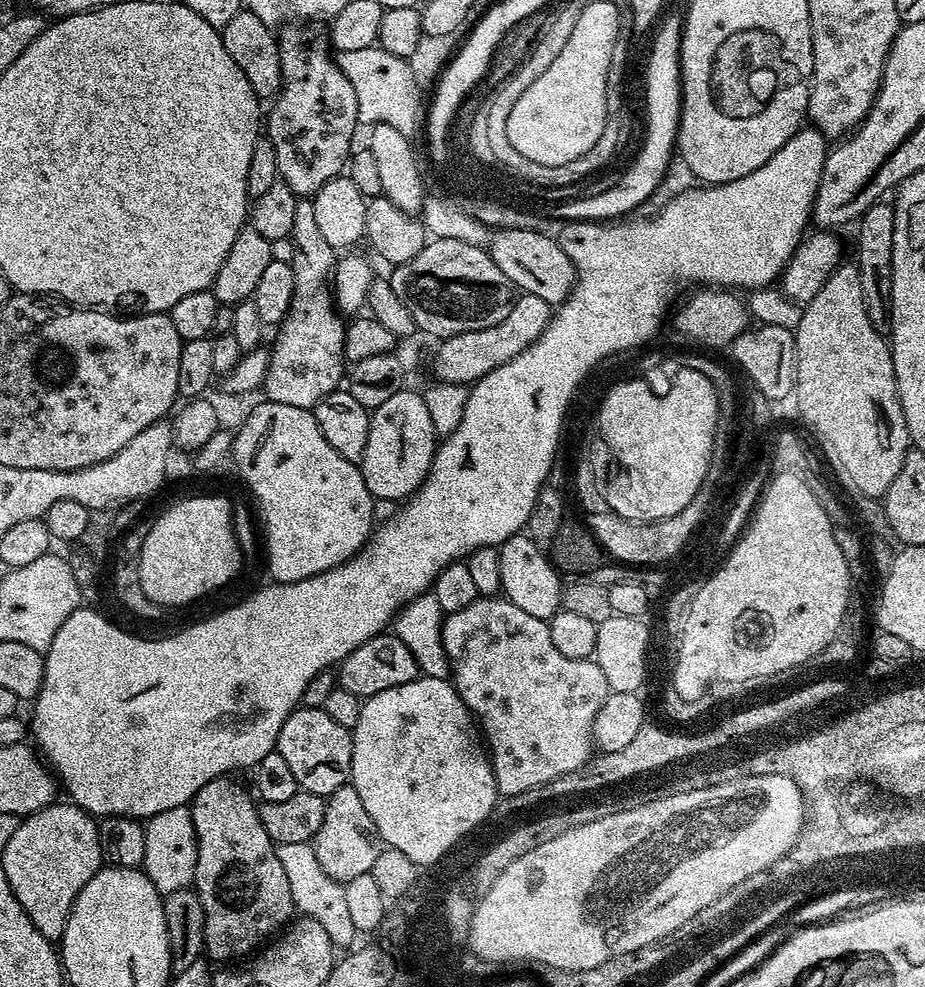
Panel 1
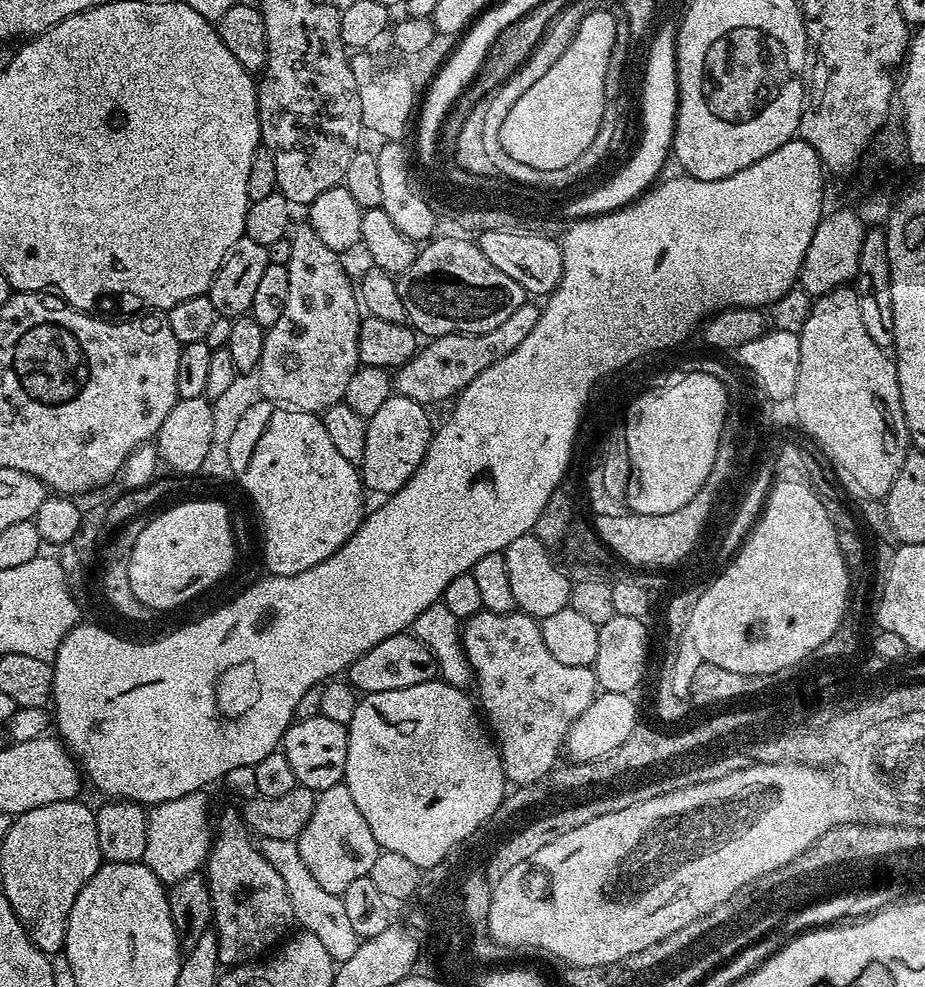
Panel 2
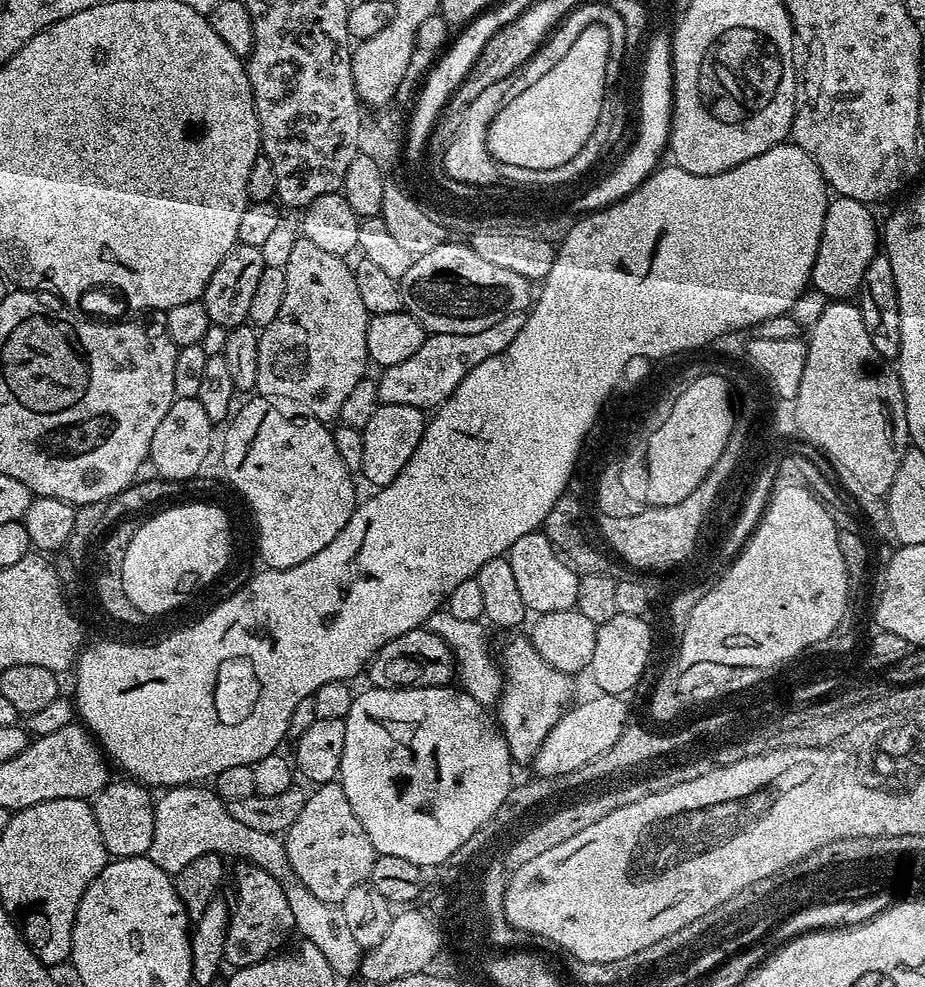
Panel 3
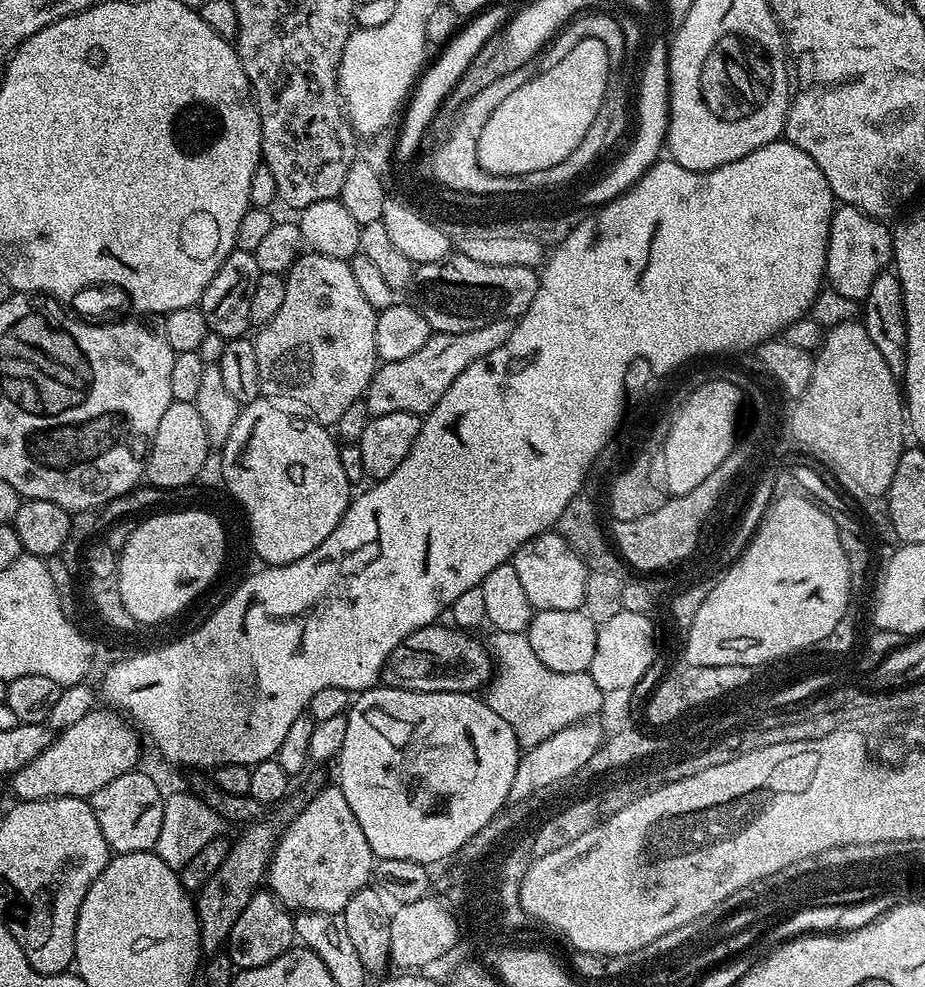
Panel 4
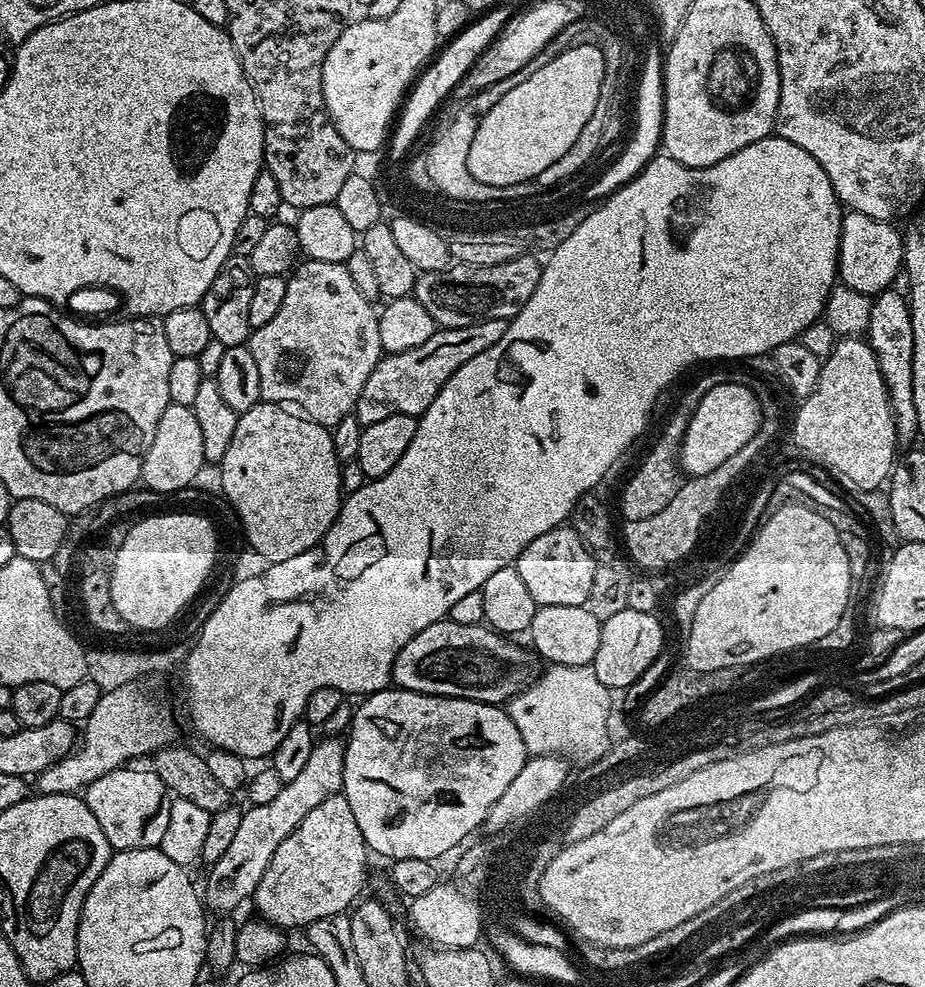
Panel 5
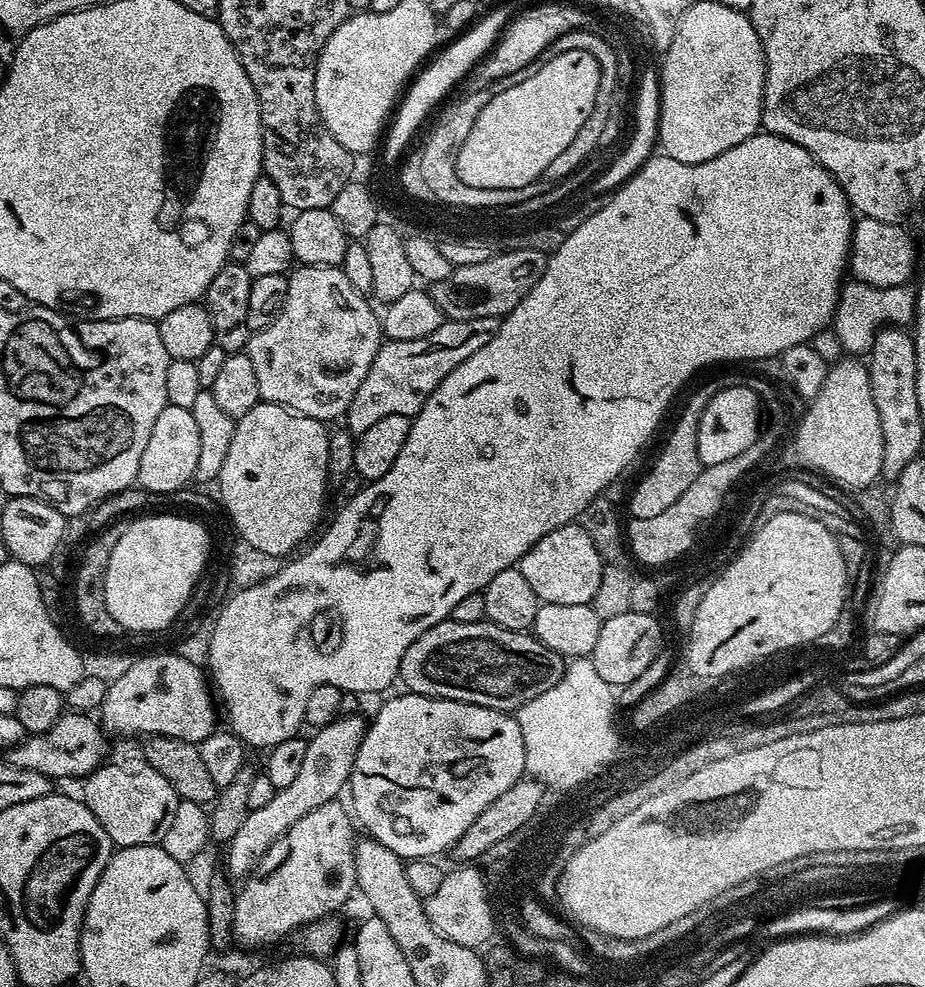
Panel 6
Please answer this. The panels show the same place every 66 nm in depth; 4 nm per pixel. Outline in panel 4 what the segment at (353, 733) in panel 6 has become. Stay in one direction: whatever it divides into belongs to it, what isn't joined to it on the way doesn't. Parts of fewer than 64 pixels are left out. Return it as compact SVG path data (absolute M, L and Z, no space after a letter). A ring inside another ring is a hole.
M253 822L247 825L241 831L244 833L236 841L231 841L226 862L222 862L222 866L214 870L203 888L195 893L196 917L200 920L200 947L205 953L219 953L227 945L230 930L234 930L234 922L238 922L238 914L246 910L246 902L250 902L265 879L278 832L264 823Z

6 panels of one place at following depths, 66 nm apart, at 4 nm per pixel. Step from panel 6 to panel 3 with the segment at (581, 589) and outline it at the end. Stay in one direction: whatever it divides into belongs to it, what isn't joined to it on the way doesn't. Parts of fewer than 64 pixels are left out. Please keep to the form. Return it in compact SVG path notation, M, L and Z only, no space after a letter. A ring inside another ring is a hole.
M537 530L530 534L522 534L514 546L506 553L510 562L510 571L522 594L522 602L526 602L529 613L543 614L554 610L570 610L576 607L580 576L575 568L556 551L543 531Z

